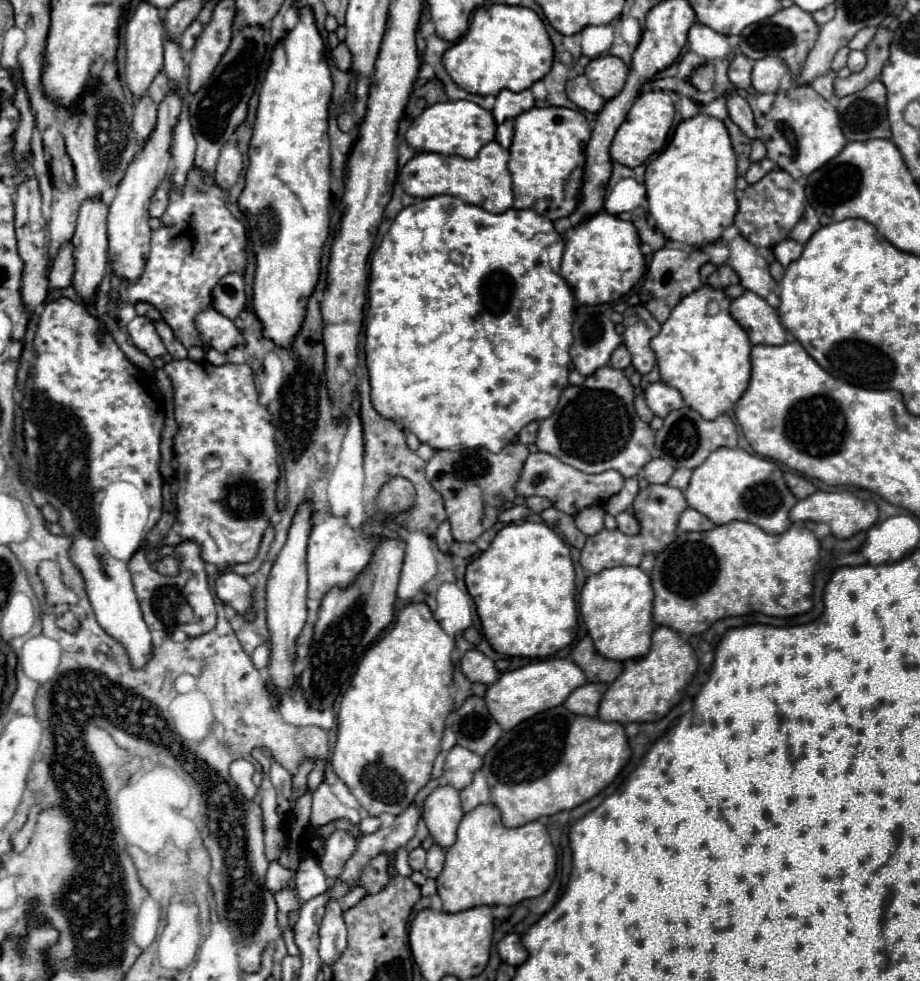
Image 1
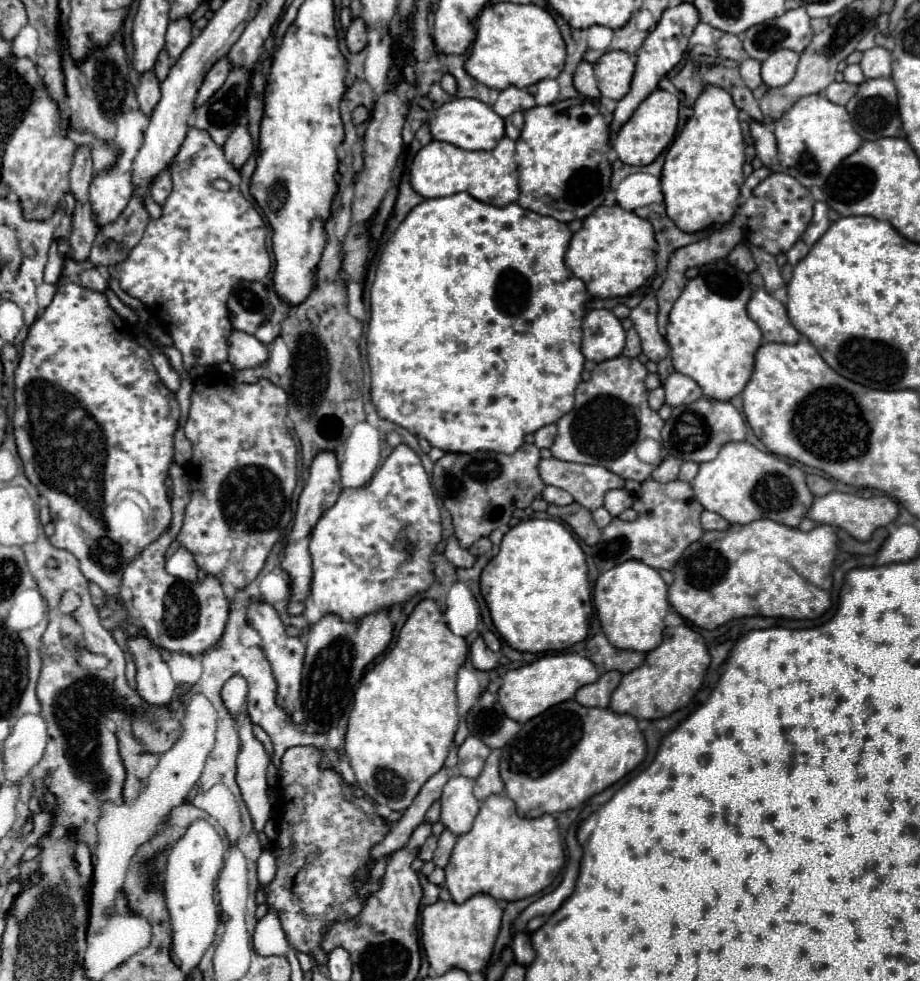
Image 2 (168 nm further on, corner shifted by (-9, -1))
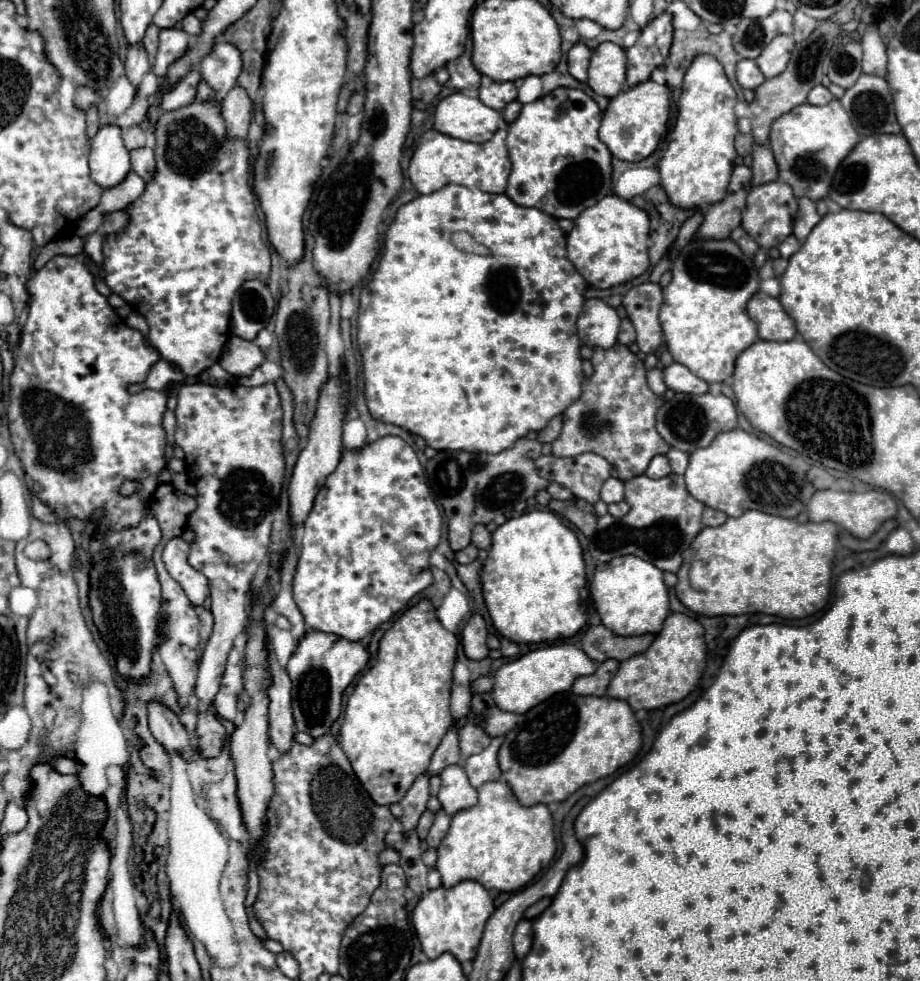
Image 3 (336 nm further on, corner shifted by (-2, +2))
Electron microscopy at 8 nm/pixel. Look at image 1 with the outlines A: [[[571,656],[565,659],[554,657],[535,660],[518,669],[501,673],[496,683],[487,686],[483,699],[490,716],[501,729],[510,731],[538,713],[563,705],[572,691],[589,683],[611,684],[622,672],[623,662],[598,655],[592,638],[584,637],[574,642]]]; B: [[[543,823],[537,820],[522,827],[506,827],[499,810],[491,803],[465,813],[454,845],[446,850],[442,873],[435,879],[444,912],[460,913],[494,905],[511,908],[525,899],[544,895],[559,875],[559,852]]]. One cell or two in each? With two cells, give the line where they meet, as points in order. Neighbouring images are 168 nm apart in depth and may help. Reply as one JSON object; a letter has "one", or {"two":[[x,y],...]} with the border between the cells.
{"A":{"two":[[570,657],[582,671],[587,681]]},"B":"one"}

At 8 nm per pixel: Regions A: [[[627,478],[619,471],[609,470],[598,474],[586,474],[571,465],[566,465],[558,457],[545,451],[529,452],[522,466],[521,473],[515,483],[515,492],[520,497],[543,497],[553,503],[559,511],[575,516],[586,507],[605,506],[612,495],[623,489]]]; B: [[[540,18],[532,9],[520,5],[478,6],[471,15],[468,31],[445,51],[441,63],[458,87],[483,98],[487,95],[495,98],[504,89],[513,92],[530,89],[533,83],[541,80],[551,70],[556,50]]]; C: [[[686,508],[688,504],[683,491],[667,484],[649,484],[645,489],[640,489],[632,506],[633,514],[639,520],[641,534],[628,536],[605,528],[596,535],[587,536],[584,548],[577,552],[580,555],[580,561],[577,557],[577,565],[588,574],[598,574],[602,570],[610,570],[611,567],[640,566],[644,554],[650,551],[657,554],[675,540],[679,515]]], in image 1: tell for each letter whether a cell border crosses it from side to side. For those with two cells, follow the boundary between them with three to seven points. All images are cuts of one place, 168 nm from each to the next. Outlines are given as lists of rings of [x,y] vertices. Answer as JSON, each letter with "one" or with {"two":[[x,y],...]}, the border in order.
{"A":"one","B":"one","C":"one"}

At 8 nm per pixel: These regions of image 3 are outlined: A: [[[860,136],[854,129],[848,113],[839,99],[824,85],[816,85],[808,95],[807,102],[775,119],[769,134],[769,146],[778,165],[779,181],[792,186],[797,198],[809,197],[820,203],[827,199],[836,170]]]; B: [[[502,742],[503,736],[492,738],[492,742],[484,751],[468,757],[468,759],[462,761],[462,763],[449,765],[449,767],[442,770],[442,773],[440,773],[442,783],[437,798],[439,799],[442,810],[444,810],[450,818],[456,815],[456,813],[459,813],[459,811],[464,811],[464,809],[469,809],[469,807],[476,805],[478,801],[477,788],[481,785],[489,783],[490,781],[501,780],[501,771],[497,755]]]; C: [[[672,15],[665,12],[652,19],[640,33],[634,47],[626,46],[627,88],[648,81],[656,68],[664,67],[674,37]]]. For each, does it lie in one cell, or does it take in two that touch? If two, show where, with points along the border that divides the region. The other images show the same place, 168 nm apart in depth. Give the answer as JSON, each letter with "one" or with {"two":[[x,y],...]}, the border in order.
{"A":{"two":[[834,99],[832,98],[825,104],[806,102]]},"B":{"two":[[462,763],[461,765],[468,781],[476,788]]},"C":"one"}

